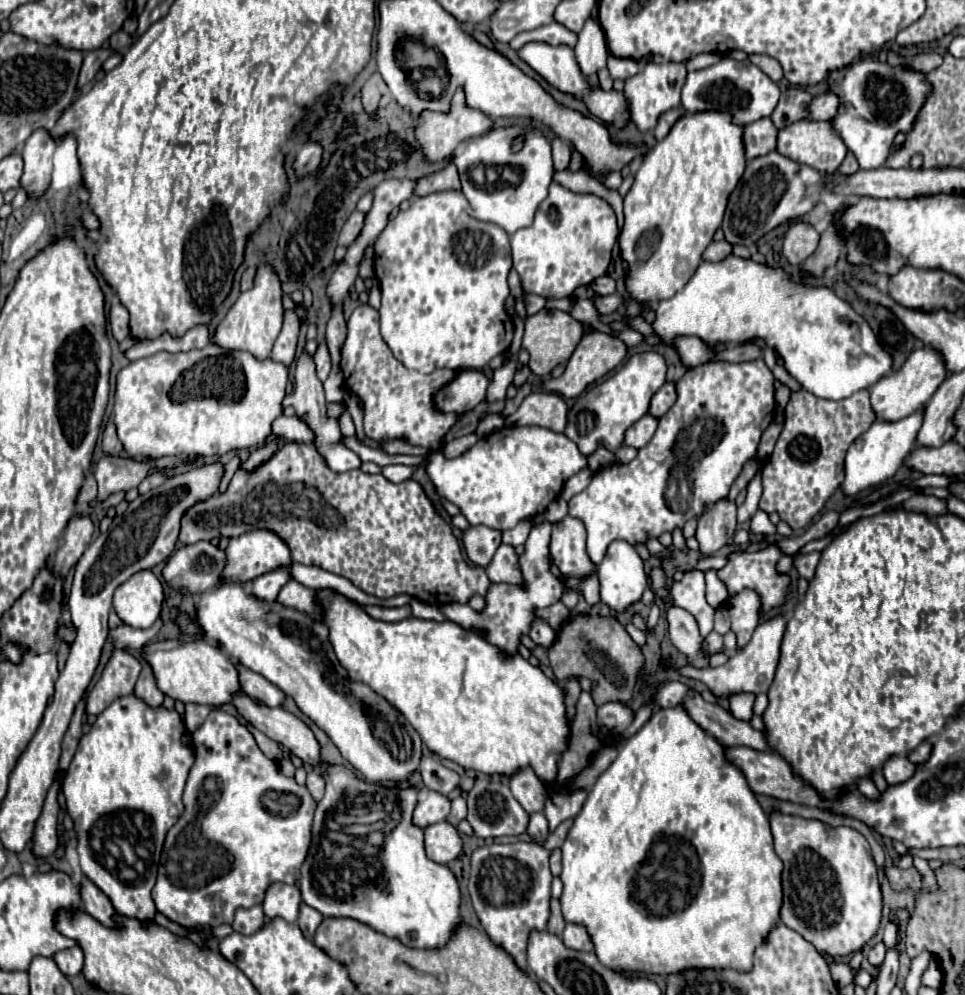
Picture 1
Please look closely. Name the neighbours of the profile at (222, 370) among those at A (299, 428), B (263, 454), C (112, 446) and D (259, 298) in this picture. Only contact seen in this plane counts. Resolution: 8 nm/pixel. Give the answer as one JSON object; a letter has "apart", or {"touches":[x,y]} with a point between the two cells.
{"A":{"touches":[272,422]},"B":{"touches":[260,444]},"C":{"touches":[118,436]},"D":{"touches":[239,350]}}

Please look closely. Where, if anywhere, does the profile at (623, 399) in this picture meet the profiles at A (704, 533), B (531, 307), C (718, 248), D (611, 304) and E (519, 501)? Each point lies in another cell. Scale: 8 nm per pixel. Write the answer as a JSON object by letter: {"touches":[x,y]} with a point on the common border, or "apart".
{"A":"apart","B":"apart","C":"apart","D":"apart","E":{"touches":[575,444]}}

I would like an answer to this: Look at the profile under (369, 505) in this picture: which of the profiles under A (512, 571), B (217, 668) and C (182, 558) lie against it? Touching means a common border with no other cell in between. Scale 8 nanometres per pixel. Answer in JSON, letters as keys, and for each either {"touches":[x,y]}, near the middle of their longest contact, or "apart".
{"A":{"touches":[487,576]},"B":"apart","C":{"touches":[197,541]}}

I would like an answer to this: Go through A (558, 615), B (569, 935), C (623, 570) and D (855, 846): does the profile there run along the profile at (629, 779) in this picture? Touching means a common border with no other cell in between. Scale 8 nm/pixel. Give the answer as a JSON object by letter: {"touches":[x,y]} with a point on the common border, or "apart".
{"A":"apart","B":{"touches":[587,930]},"C":"apart","D":{"touches":[782,868]}}

